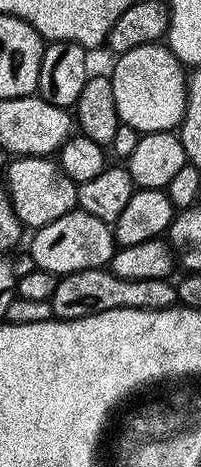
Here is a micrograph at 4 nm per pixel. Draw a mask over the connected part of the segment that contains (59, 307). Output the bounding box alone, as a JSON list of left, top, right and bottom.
[50,267,180,321]

